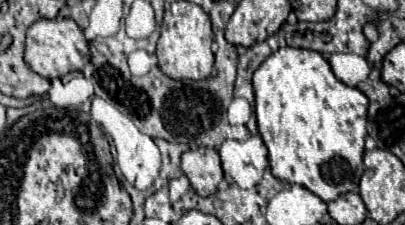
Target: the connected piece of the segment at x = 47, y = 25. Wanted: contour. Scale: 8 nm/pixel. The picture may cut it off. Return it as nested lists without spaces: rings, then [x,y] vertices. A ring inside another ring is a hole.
[[[40,19],[28,29],[24,61],[34,73],[54,79],[64,77],[70,71],[82,71],[90,61],[90,49],[82,29],[72,19]]]

